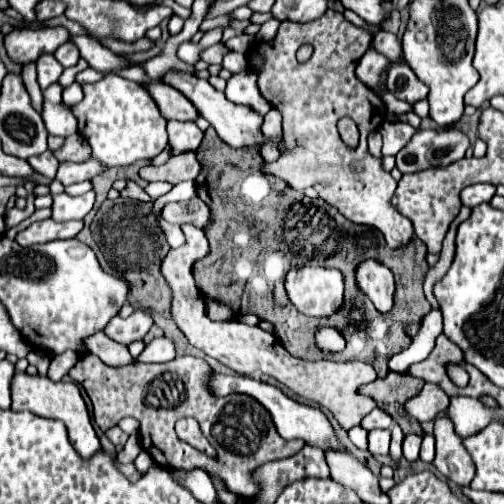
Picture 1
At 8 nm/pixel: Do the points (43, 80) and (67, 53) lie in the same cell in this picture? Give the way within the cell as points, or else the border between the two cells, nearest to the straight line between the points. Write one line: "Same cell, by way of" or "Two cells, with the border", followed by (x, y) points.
Two cells, with the border (53, 54), (54, 58), (56, 58), (56, 60), (58, 60), (58, 62), (60, 62), (60, 64), (65, 69)

